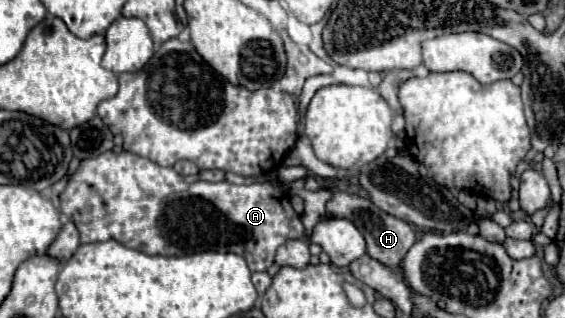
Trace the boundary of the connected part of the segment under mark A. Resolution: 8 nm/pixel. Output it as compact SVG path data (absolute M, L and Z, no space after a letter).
M105 151L95 159L83 159L79 169L71 175L69 185L59 195L61 211L75 223L81 243L95 243L115 239L125 247L147 255L167 255L181 257L201 251L231 251L243 255L251 271L267 271L273 265L275 251L291 237L303 237L305 227L301 217L293 211L289 193L271 181L251 183L251 185L233 185L227 181L209 183L193 181L185 183L177 173L165 173L165 167L123 151L121 155Z

